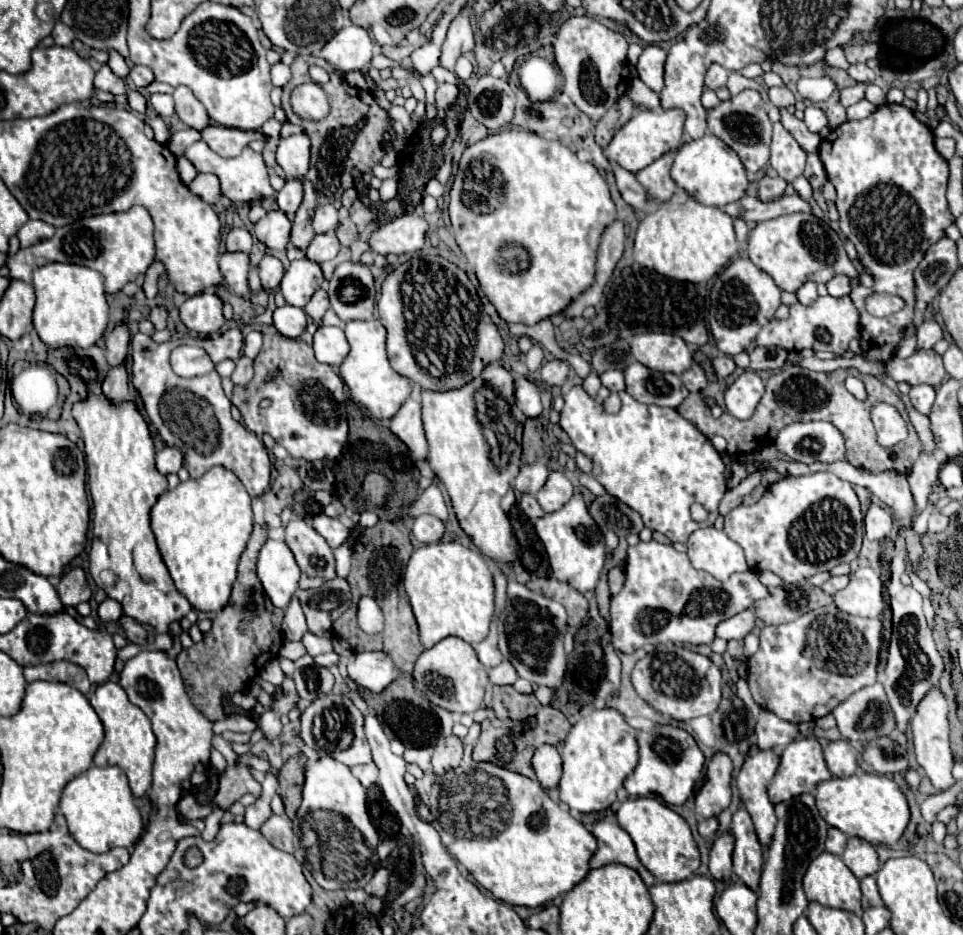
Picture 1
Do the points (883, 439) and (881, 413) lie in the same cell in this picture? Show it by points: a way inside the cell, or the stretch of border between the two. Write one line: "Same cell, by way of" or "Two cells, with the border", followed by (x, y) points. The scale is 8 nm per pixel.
Same cell, by way of (888, 424)

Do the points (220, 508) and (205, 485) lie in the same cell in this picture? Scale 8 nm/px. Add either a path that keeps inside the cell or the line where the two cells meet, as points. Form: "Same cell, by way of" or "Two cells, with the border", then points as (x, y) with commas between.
Same cell, by way of (209, 499)

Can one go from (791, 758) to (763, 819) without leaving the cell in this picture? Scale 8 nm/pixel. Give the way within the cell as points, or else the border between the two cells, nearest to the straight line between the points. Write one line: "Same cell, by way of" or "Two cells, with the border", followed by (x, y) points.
Two cells, with the border (775, 805), (770, 802), (767, 789), (780, 765), (780, 750)

